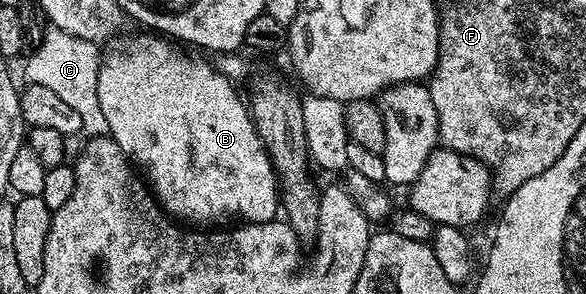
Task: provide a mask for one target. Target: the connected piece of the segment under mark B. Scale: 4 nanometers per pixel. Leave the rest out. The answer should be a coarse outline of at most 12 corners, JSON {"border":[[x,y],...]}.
{"border":[[154,33],[98,64],[109,138],[186,225],[279,183],[217,66]]}

